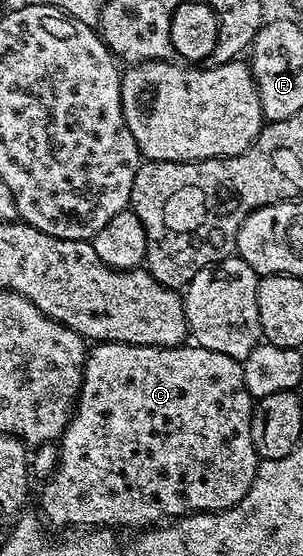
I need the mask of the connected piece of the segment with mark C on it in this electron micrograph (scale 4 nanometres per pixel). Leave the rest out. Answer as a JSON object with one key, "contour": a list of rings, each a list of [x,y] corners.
{"contour":[[[96,342],[87,349],[80,395],[72,419],[64,427],[64,435],[58,441],[60,461],[57,462],[52,477],[45,482],[44,489],[40,492],[38,512],[45,525],[53,524],[56,528],[64,528],[67,524],[84,524],[83,526],[88,528],[147,530],[169,518],[179,518],[193,512],[221,512],[242,502],[242,498],[246,498],[256,477],[258,457],[254,450],[254,442],[250,438],[254,398],[246,390],[244,365],[241,361],[230,358],[226,354],[218,354],[214,350],[206,350],[199,346],[188,347],[159,348],[141,344]]]}

